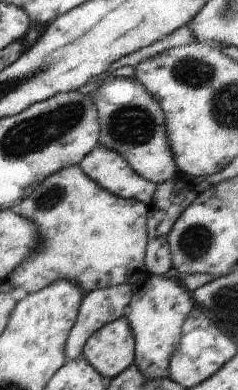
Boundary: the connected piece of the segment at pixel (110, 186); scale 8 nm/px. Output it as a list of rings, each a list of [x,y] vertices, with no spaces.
[[[100,144],[84,157],[80,169],[102,189],[149,206],[158,185],[140,177],[113,149]]]

